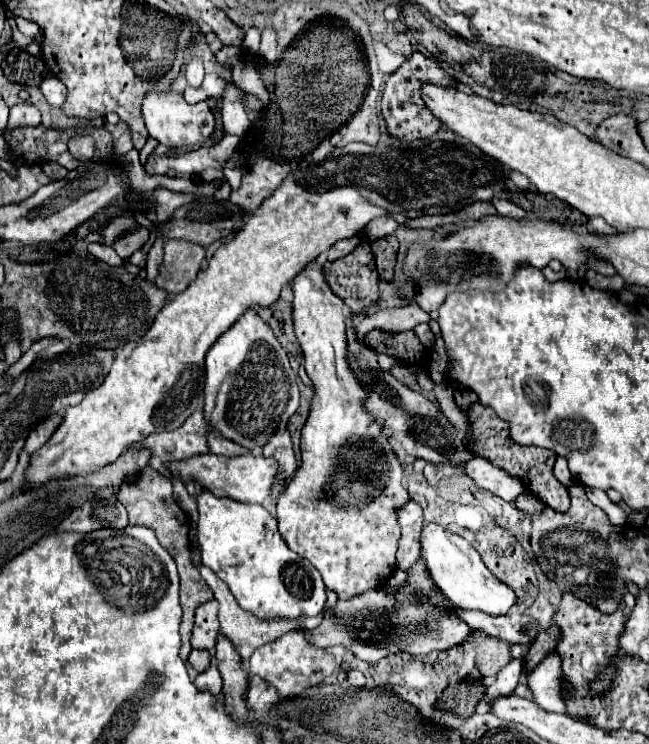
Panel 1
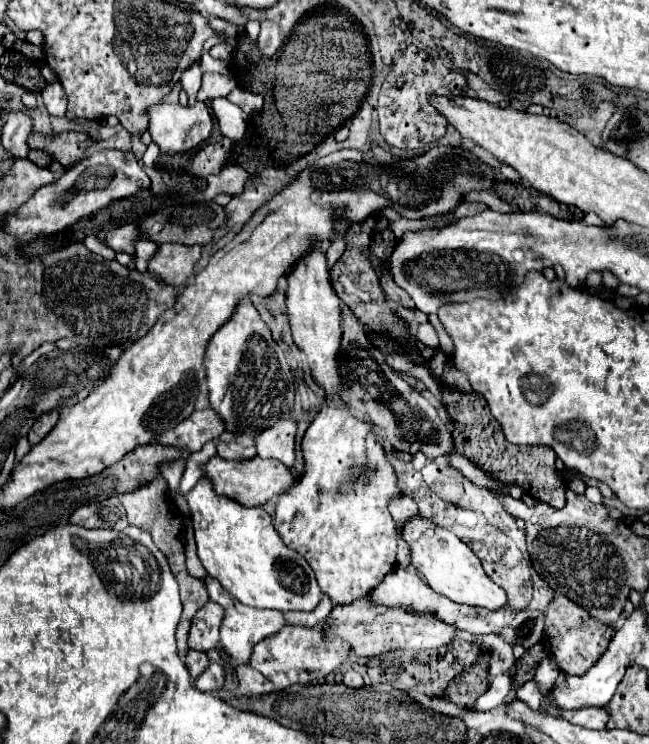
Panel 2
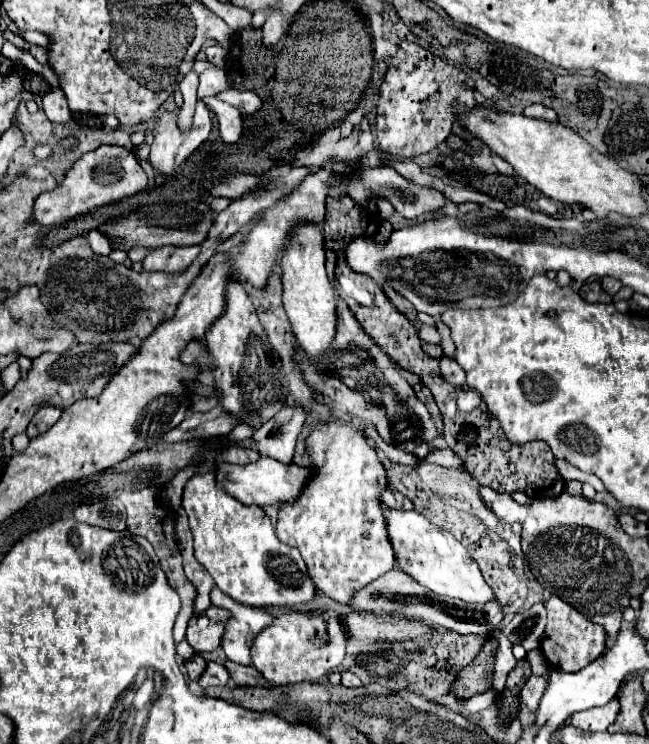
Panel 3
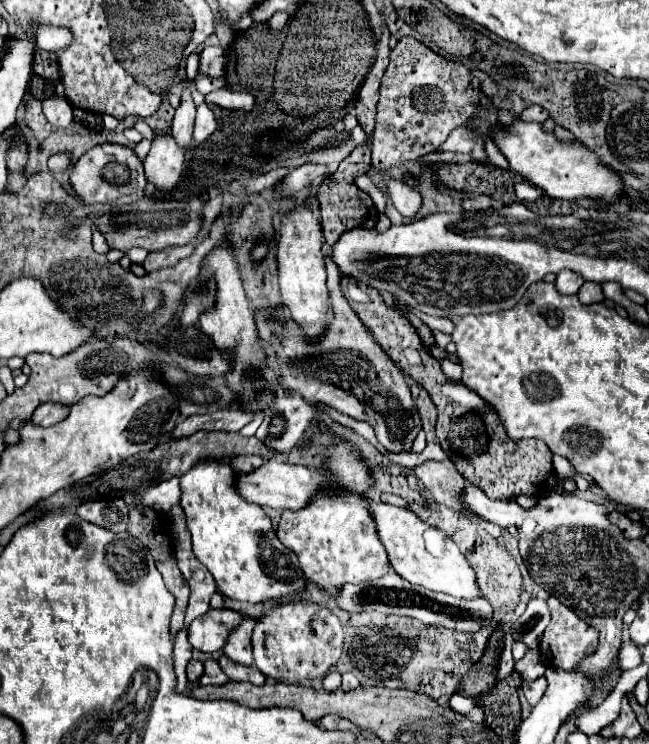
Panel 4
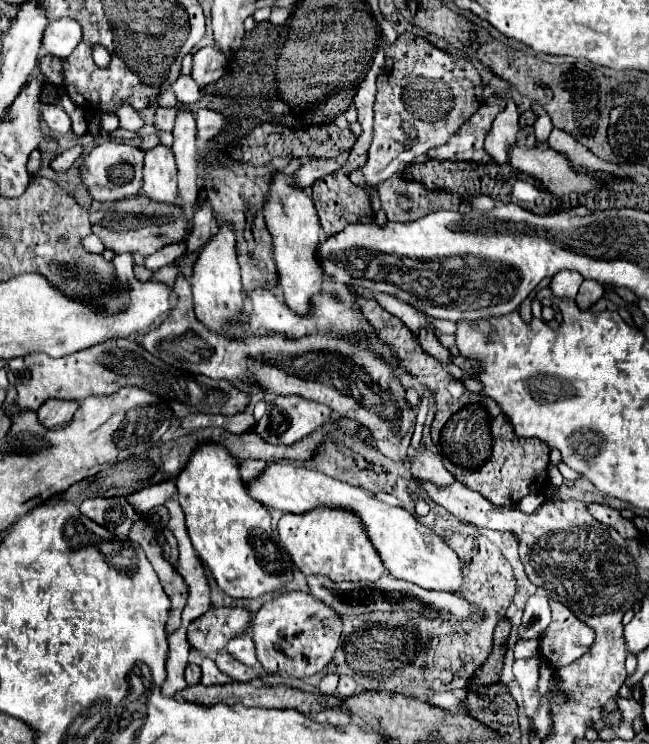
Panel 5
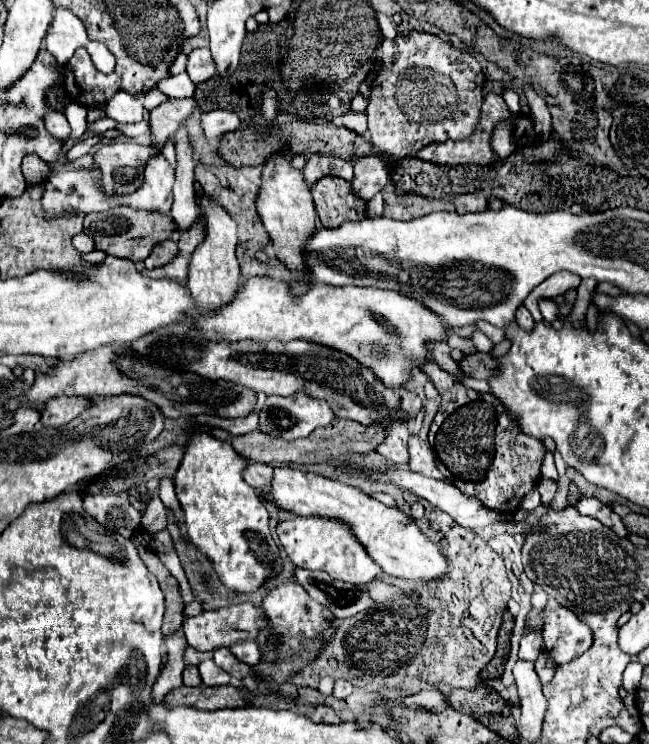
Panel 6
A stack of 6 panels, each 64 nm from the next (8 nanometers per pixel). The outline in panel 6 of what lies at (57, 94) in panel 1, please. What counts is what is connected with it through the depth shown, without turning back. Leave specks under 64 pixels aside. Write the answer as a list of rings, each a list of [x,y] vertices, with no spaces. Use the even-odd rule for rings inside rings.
[[[50,110],[44,120],[46,120],[46,130],[48,130],[54,138],[58,138],[60,142],[64,142],[64,140],[70,138],[70,126],[68,126],[68,120],[66,120],[66,116],[64,116],[62,112]]]

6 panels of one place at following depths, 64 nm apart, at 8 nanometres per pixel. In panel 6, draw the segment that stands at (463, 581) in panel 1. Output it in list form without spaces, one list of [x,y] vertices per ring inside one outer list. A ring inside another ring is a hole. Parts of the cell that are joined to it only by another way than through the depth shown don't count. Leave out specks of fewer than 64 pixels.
[[[276,468],[270,488],[270,502],[274,502],[280,510],[296,516],[340,520],[352,530],[356,540],[364,546],[366,554],[392,576],[430,582],[440,580],[446,572],[446,558],[442,556],[440,548],[436,548],[436,542],[432,542],[418,530],[414,520],[410,520],[398,508],[384,506],[362,490],[342,484],[334,478],[324,478],[314,472],[300,472],[292,468]]]

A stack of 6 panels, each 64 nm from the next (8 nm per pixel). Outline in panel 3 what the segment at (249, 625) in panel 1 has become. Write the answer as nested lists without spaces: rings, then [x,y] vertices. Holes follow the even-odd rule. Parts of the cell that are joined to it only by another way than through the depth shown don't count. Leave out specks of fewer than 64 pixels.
[[[218,588],[212,590],[210,596],[212,604],[224,606],[226,610],[232,612],[232,620],[226,624],[226,632],[222,638],[222,648],[228,656],[228,660],[236,664],[250,664],[250,646],[262,628],[266,628],[272,622],[272,616],[266,614],[264,610],[242,606],[240,602],[232,600],[230,596],[224,596]]]

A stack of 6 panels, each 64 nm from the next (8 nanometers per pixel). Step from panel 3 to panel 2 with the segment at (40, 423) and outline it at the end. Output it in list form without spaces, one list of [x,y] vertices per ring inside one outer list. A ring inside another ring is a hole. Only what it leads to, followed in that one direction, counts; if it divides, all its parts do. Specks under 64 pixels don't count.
[[[52,410],[52,412],[42,414],[42,416],[32,424],[32,428],[30,428],[30,432],[28,432],[30,444],[40,442],[40,440],[54,428],[56,422],[58,422],[58,410]]]

